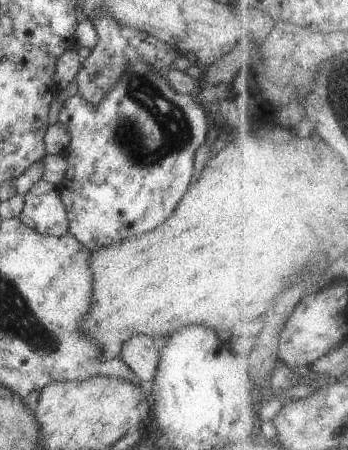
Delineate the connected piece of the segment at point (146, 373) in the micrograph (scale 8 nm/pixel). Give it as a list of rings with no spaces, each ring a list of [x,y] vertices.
[[[145,335],[132,336],[123,345],[119,358],[140,381],[148,386],[156,375],[160,361],[158,340]]]

